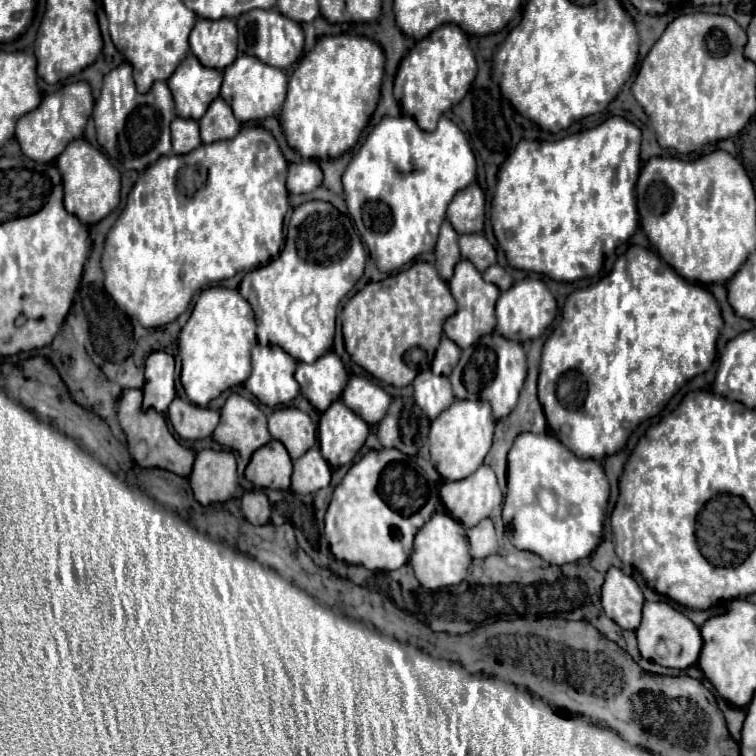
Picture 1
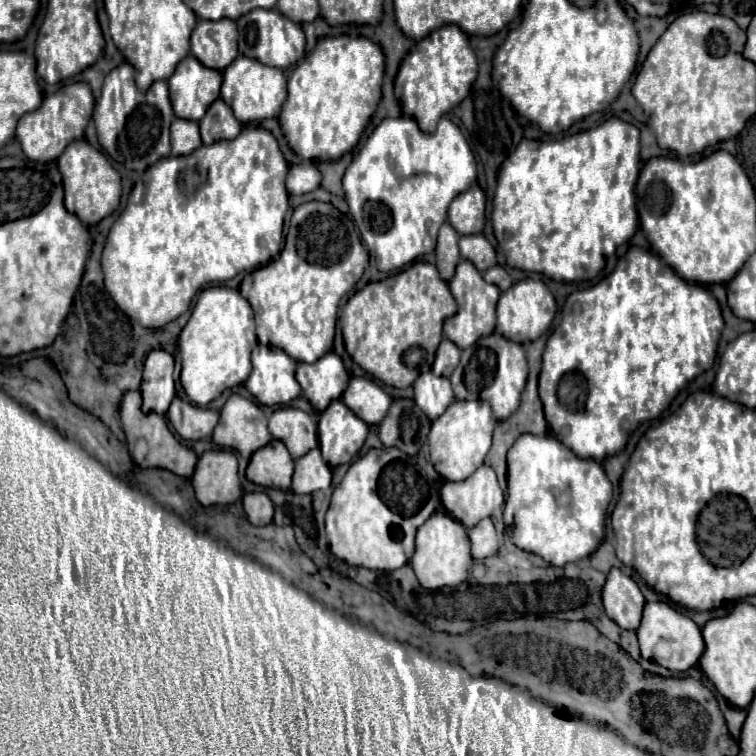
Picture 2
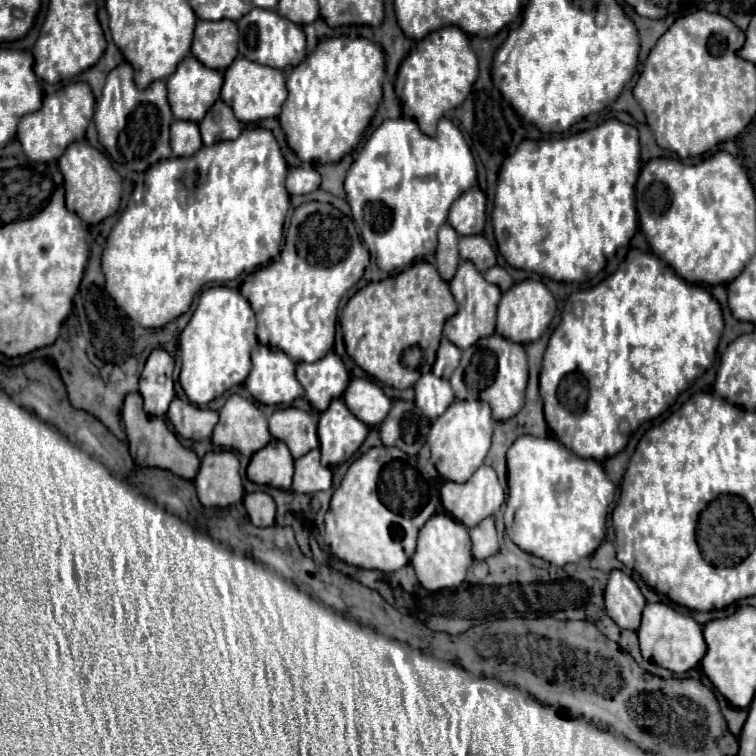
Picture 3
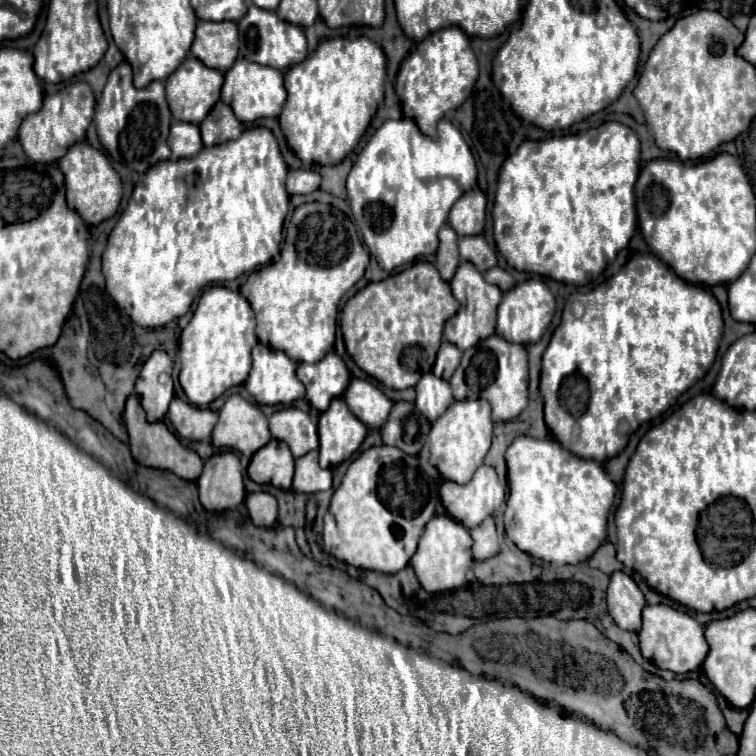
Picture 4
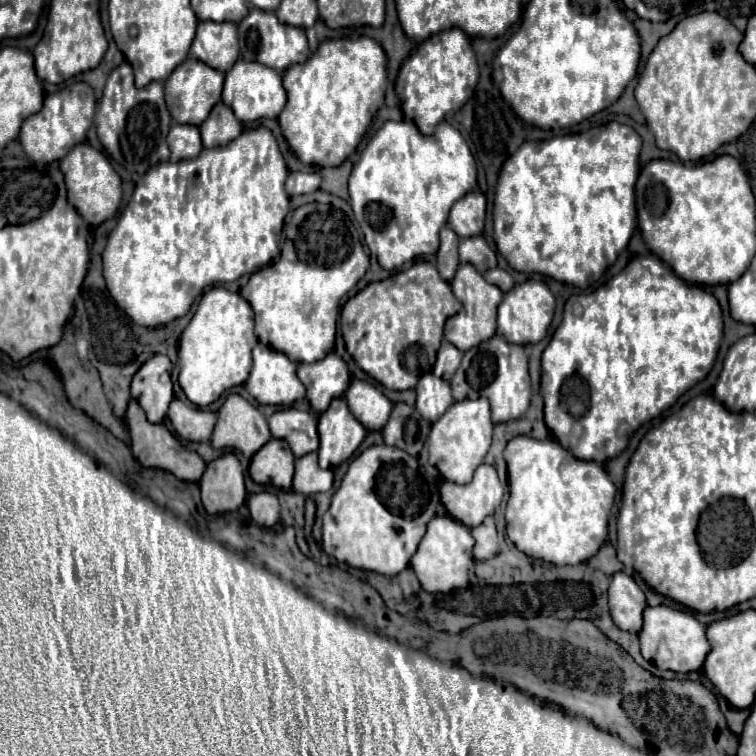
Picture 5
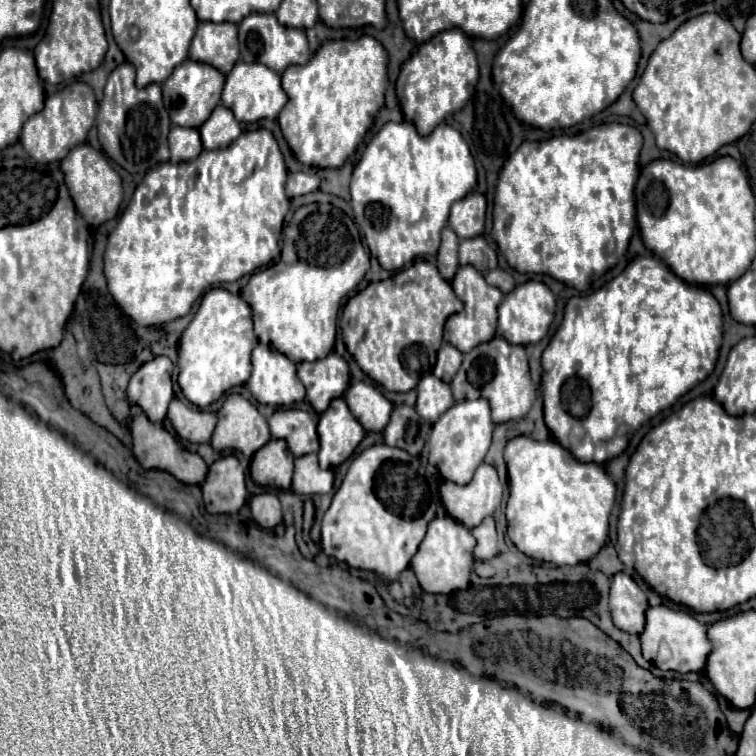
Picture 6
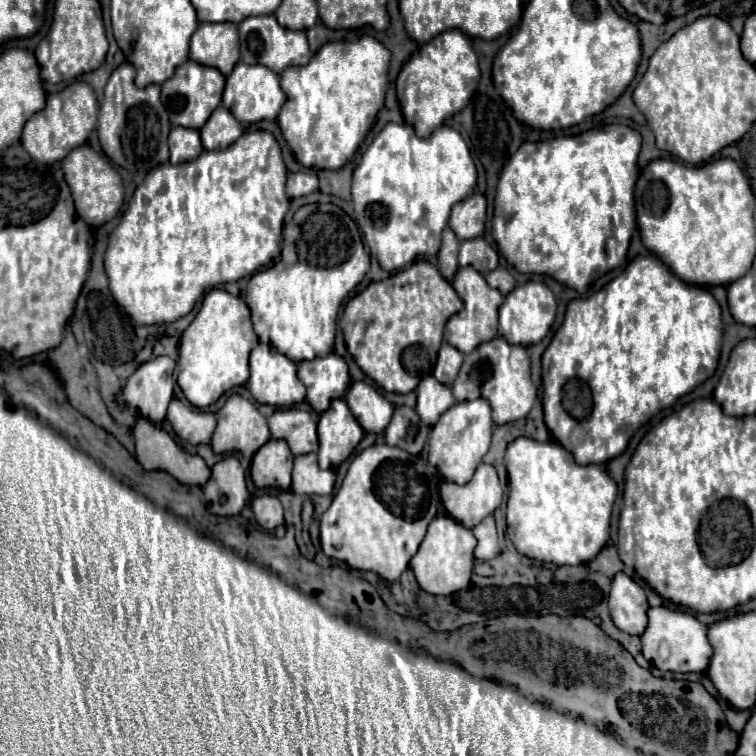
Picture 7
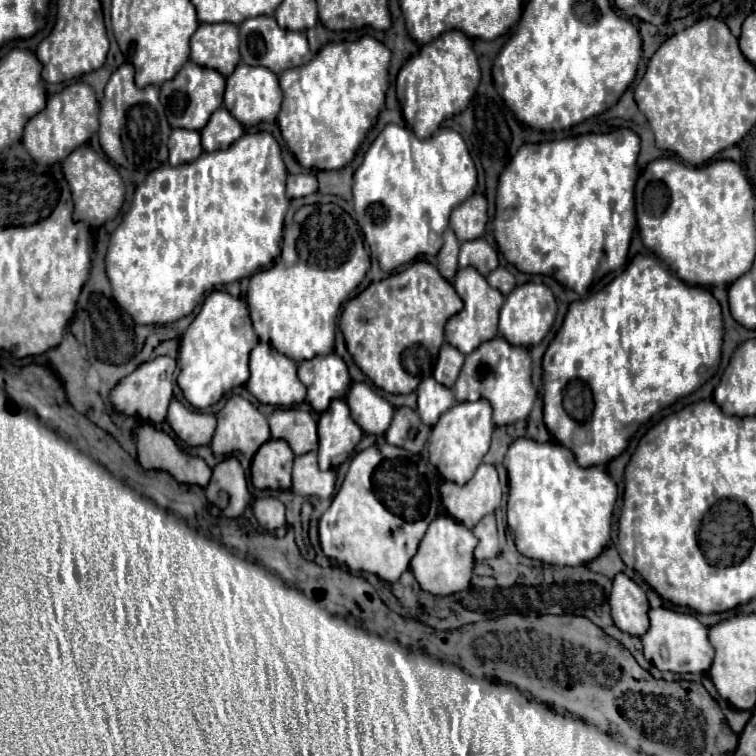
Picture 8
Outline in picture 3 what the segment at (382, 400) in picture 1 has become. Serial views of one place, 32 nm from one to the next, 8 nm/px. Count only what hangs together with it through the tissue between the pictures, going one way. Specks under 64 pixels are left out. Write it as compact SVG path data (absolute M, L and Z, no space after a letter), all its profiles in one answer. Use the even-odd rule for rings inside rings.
M352 378L342 398L352 414L368 426L380 426L392 406L392 400L384 394L384 390L368 378Z

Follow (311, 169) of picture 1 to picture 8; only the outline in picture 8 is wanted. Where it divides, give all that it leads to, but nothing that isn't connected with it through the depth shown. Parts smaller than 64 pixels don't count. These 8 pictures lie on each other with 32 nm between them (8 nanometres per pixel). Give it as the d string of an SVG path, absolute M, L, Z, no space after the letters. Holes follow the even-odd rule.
M290 174L286 182L288 198L300 198L314 194L318 190L318 180L314 174Z

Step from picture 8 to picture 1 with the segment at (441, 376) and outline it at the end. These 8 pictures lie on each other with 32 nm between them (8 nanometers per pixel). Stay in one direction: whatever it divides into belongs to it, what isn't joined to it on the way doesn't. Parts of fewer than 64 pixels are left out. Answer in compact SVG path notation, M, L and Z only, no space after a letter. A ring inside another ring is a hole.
M442 336L442 342L440 342L436 356L432 360L432 372L448 376L452 372L452 368L456 366L458 358L460 358L460 348L456 344L452 344L452 340Z

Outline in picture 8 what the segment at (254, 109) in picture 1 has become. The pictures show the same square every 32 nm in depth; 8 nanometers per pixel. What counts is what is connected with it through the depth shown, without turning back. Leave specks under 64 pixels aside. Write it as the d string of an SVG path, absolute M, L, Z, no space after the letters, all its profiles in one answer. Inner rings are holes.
M238 64L236 72L226 78L226 92L224 92L224 108L232 112L232 116L244 124L244 126L254 126L258 122L274 122L280 106L282 106L282 90L278 84L278 76L260 66L246 66Z

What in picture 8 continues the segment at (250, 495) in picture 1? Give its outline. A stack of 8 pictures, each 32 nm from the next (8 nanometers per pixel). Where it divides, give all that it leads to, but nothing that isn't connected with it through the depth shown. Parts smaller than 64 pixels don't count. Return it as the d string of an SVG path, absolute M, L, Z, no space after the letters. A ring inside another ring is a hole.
M264 496L264 498L254 500L252 510L254 510L254 516L256 516L258 524L266 530L276 530L276 528L286 524L284 504L274 496Z

